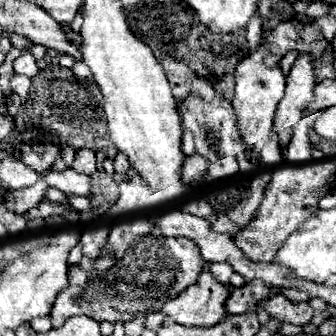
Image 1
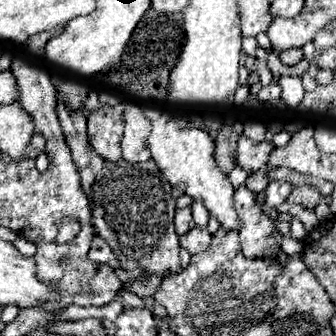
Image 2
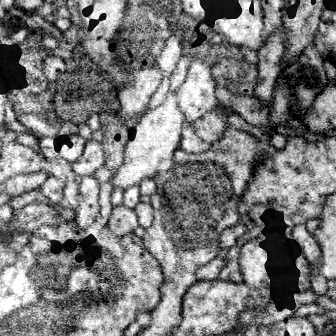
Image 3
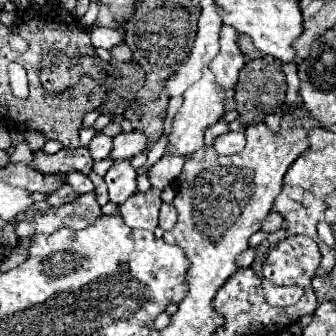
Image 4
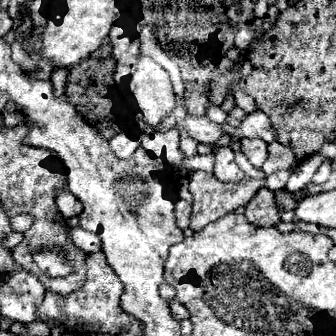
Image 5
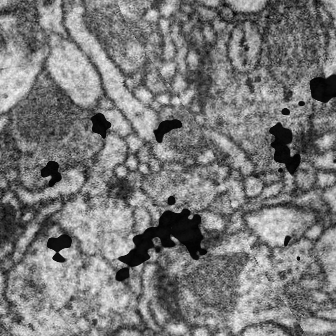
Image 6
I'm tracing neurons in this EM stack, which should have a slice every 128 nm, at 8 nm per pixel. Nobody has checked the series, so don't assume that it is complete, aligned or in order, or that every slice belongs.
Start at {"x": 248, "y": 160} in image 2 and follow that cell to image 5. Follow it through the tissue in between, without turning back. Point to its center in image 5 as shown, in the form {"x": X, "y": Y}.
{"x": 201, "y": 130}

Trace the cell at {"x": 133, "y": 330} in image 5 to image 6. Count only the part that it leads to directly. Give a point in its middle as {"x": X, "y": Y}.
{"x": 58, "y": 297}

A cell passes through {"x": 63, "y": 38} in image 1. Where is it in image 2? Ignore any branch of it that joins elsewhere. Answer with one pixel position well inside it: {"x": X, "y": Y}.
{"x": 326, "y": 0}

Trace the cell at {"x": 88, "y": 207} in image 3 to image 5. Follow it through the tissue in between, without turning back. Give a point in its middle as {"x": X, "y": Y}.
{"x": 224, "y": 170}

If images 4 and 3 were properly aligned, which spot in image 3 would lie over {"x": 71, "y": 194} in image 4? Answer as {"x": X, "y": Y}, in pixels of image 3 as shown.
{"x": 49, "y": 195}

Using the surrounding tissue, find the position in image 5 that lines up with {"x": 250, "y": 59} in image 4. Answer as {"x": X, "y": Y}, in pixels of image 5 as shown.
{"x": 109, "y": 56}

